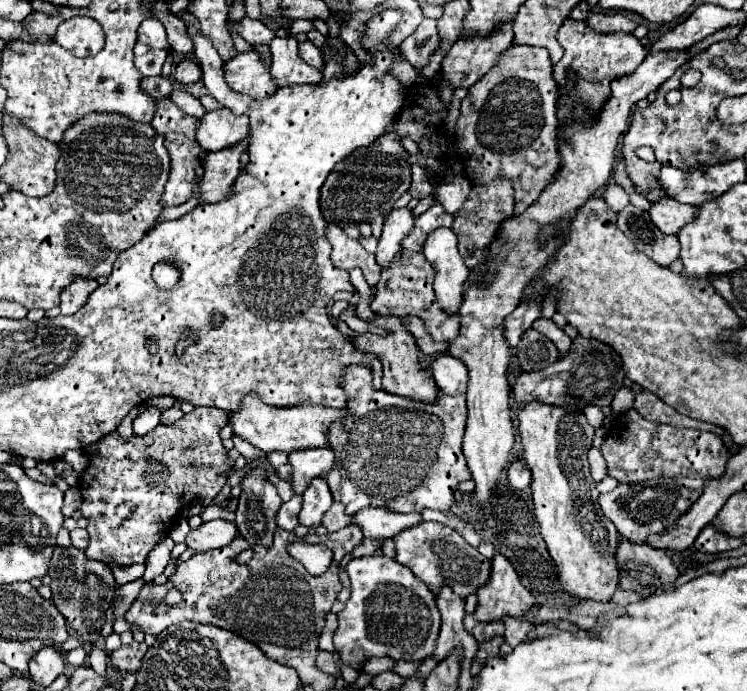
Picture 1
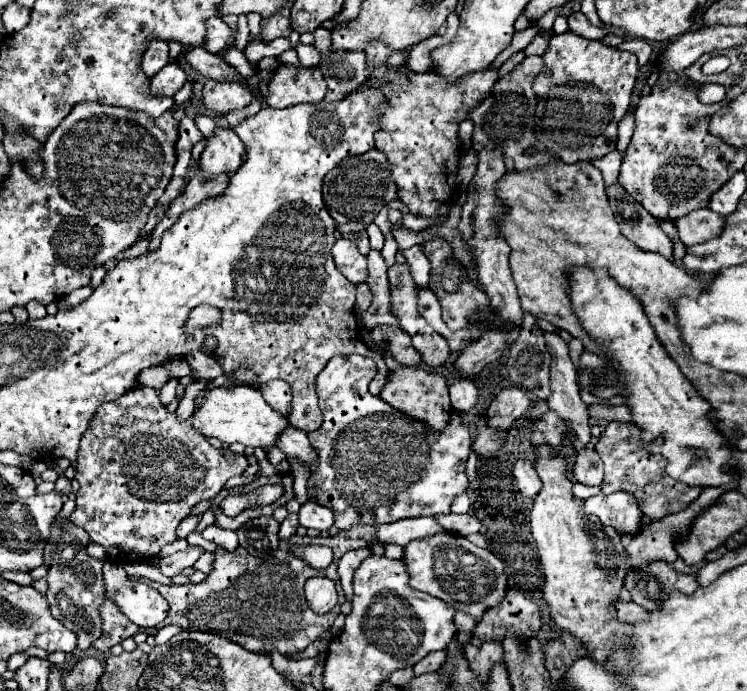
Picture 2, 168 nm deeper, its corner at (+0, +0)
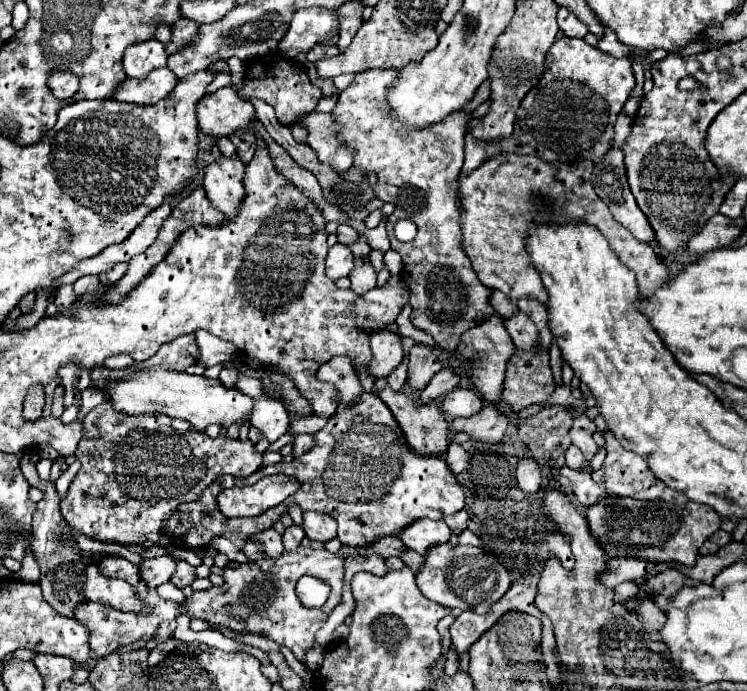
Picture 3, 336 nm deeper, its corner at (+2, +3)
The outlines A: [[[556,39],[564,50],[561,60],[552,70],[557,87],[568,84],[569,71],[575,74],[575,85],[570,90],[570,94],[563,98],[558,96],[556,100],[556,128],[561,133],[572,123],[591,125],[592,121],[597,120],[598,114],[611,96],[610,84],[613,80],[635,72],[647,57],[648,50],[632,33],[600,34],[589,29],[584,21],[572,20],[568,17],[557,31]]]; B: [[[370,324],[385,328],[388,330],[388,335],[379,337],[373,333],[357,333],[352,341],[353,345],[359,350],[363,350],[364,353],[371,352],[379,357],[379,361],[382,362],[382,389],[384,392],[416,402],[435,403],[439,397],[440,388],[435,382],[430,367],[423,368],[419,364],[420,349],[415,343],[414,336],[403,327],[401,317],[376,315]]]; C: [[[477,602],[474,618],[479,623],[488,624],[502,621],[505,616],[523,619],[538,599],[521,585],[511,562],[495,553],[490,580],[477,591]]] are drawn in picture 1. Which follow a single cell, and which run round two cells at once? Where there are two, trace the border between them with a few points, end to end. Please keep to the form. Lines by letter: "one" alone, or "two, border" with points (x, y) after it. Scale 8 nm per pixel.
A: one
B: one
C: one

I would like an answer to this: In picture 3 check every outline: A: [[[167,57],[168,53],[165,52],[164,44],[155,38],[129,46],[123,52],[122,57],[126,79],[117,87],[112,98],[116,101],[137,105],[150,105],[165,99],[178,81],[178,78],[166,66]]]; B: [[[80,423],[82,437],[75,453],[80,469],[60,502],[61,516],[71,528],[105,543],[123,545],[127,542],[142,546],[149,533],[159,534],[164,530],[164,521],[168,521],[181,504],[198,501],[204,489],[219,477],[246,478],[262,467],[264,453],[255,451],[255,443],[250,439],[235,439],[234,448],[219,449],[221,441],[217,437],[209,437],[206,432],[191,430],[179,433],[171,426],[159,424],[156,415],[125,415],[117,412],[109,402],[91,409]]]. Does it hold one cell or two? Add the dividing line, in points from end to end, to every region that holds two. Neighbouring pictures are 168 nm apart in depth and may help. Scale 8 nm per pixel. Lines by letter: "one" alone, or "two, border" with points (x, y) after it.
A: two, border (165, 66), (156, 68), (141, 79), (126, 78)
B: one

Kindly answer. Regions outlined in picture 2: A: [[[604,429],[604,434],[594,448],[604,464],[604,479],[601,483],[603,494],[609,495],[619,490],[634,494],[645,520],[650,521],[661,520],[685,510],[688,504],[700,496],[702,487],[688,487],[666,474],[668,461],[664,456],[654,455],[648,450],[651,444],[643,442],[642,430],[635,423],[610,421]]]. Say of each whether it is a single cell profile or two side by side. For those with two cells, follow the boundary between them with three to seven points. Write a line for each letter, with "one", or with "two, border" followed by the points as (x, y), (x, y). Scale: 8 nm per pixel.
A: one

